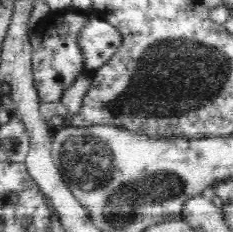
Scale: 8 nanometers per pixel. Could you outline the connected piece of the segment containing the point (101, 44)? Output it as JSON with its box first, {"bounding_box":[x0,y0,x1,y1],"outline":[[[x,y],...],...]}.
{"bounding_box":[77,16,121,71],"outline":[[[88,16],[81,27],[77,45],[85,52],[85,70],[94,71],[104,66],[121,46],[119,30],[106,20]]]}

